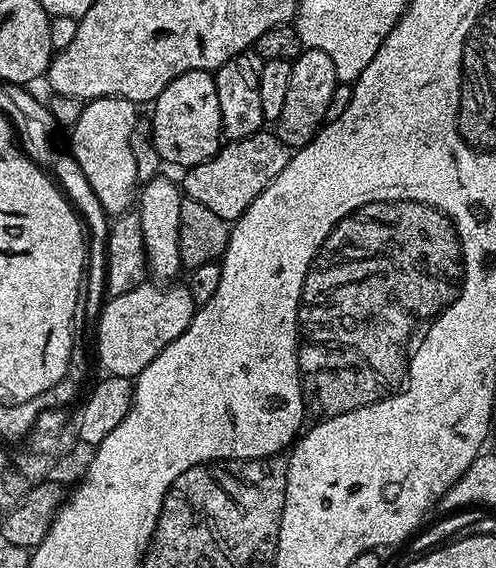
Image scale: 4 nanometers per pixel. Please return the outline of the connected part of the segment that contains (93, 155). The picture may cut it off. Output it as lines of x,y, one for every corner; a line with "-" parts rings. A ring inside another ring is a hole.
105,96
89,101
78,116
74,129
68,136
70,153
88,178
93,193
100,200
100,206
111,217
131,211
140,185
136,174
136,158
132,154
134,126
139,123
139,109
131,100
119,96

